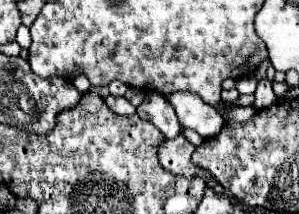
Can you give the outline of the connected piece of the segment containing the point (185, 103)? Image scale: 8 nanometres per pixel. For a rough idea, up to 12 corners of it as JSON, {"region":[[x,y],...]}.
{"region":[[192,92],[166,98],[182,128],[202,138],[220,134],[224,120]]}

